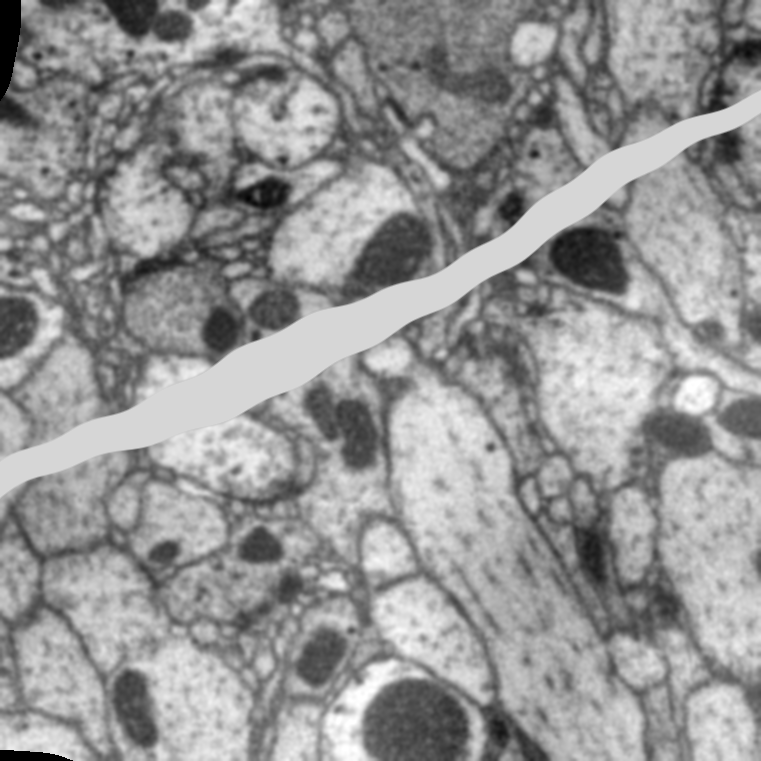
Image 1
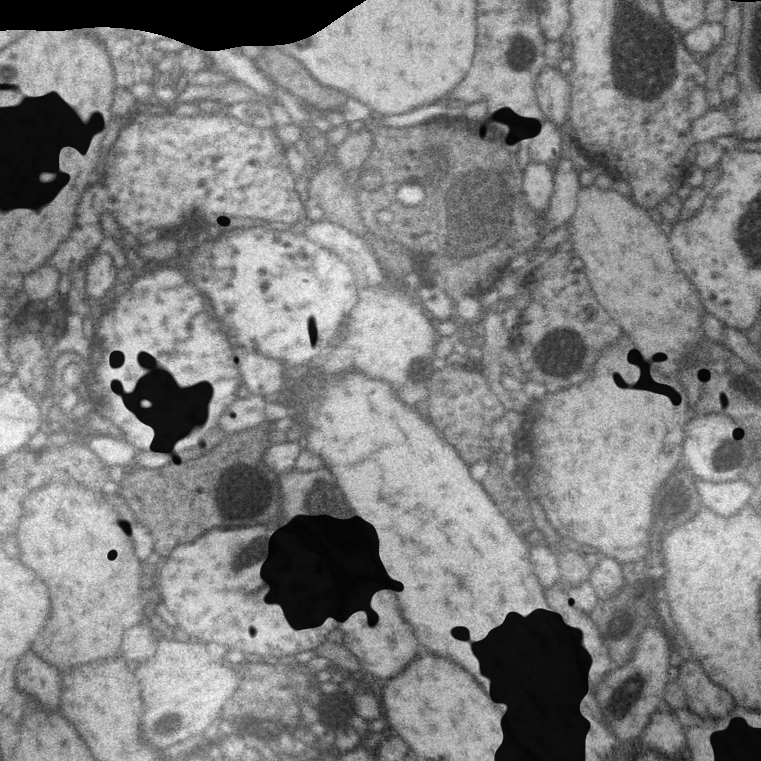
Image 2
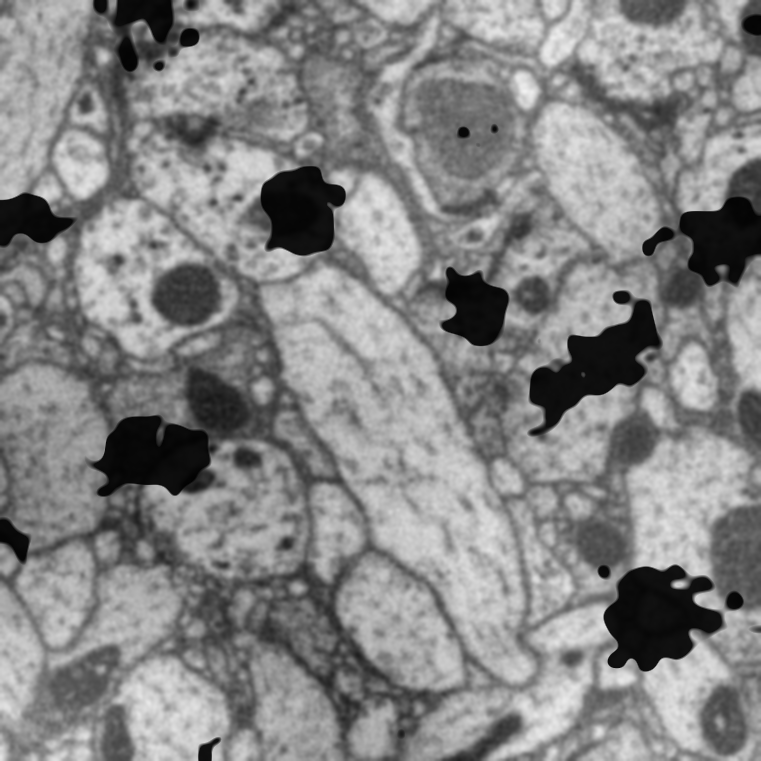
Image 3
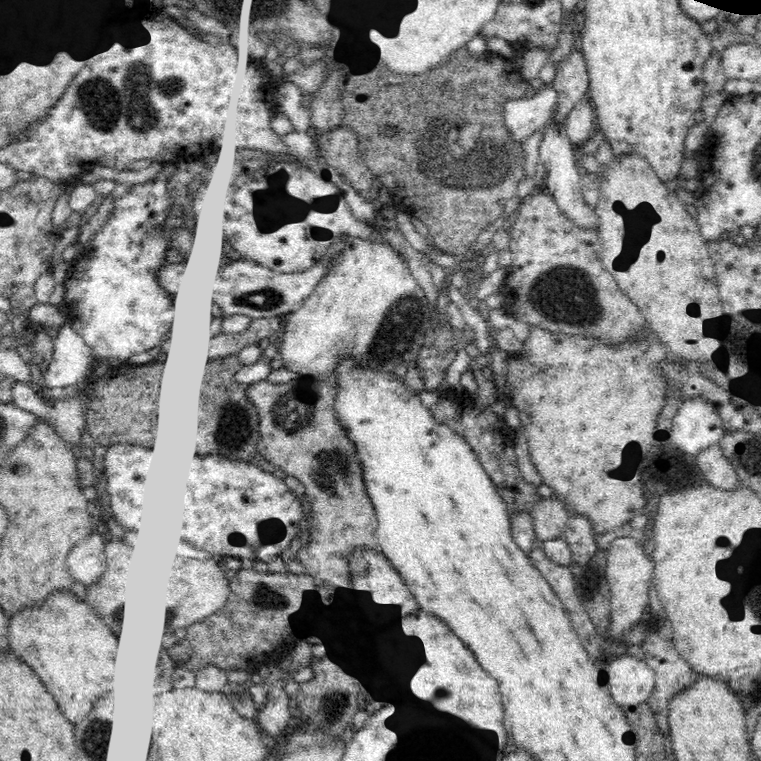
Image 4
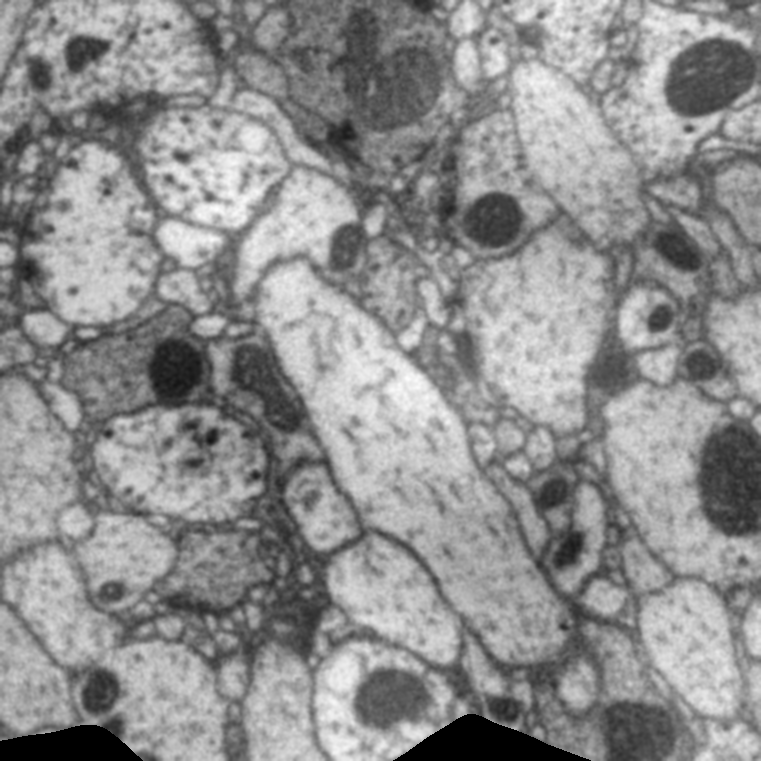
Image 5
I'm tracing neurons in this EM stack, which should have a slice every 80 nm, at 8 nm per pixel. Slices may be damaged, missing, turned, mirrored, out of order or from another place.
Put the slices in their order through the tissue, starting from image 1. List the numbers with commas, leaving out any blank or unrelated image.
1, 4, 5, 2, 3

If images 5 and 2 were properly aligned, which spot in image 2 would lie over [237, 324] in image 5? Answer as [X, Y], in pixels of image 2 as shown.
[305, 453]

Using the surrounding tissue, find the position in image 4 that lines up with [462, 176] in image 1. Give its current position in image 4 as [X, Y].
[459, 257]

